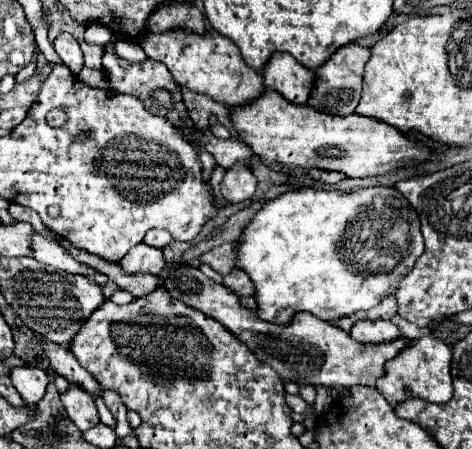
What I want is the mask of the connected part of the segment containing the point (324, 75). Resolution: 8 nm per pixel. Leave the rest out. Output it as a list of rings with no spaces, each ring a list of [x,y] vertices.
[[[346,44],[338,48],[318,70],[316,70],[316,86],[308,98],[308,106],[336,116],[348,116],[356,110],[360,102],[360,90],[362,90],[362,72],[364,64],[370,58],[370,48],[358,46],[358,44]]]

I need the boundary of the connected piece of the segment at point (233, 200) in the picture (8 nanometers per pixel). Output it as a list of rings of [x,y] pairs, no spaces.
[[[234,166],[232,170],[226,170],[226,176],[220,184],[222,196],[228,204],[240,204],[254,196],[256,192],[256,176],[246,166]]]

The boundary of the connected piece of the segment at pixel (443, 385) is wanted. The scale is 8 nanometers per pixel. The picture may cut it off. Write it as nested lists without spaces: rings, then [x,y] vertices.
[[[432,336],[408,340],[406,348],[392,360],[386,362],[384,376],[376,382],[376,390],[392,404],[400,404],[406,398],[424,398],[426,402],[448,402],[452,398],[452,376],[450,376],[450,362],[452,362],[452,348],[442,340]]]

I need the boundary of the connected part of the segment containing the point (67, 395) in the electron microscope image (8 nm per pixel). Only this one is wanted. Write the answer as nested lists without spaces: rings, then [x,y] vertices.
[[[70,384],[68,390],[62,392],[60,398],[62,398],[62,406],[64,406],[68,418],[78,426],[80,432],[92,428],[98,422],[94,398],[78,384]]]

